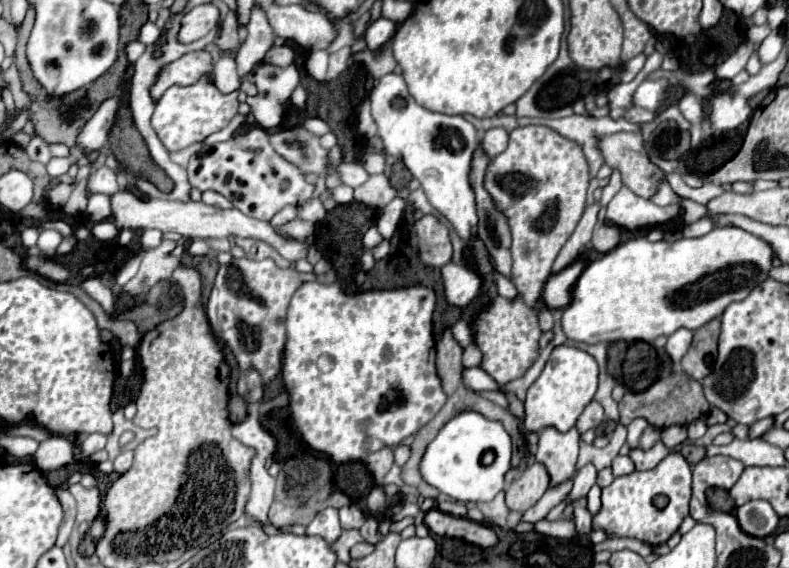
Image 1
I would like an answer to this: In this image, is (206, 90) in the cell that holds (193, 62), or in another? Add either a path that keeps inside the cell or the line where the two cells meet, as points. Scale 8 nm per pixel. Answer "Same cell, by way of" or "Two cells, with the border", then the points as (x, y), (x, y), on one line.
Two cells, with the border (156, 102), (174, 85), (193, 85), (196, 84), (196, 81), (201, 80), (203, 76), (210, 76)

